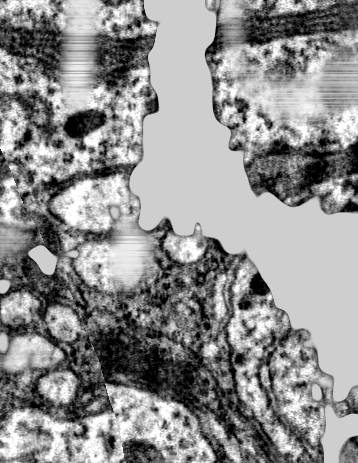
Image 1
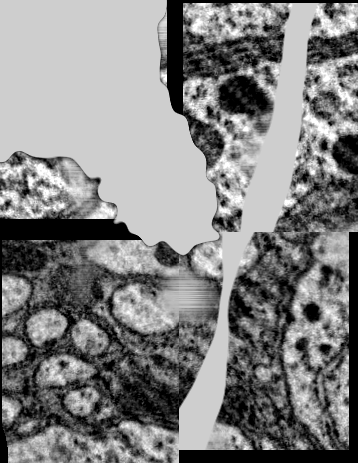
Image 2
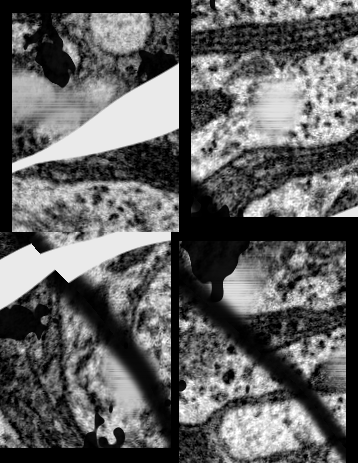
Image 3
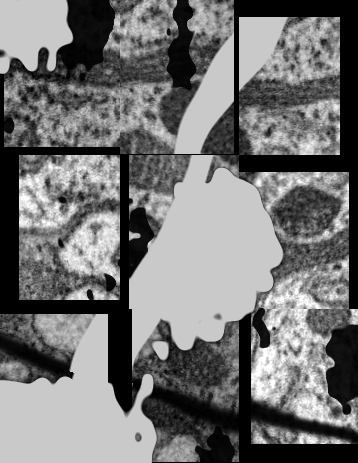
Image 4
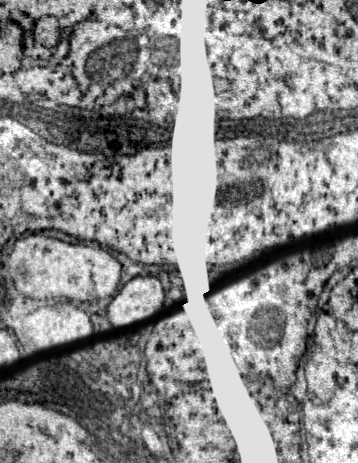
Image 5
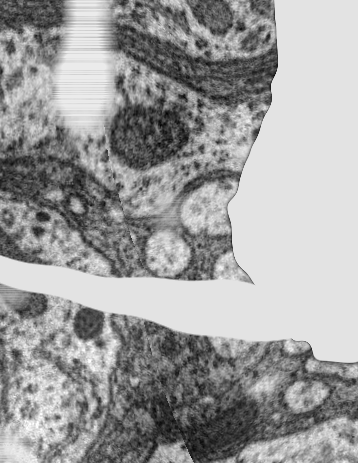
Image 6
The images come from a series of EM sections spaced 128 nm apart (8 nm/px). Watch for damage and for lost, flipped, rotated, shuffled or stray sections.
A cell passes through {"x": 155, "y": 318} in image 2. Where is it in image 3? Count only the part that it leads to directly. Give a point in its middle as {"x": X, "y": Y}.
{"x": 122, "y": 27}

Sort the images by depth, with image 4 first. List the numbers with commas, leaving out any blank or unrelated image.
4, 2, 1, 6, 3, 5

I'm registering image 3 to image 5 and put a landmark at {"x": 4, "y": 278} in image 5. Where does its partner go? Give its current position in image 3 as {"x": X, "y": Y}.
{"x": 207, "y": 445}

